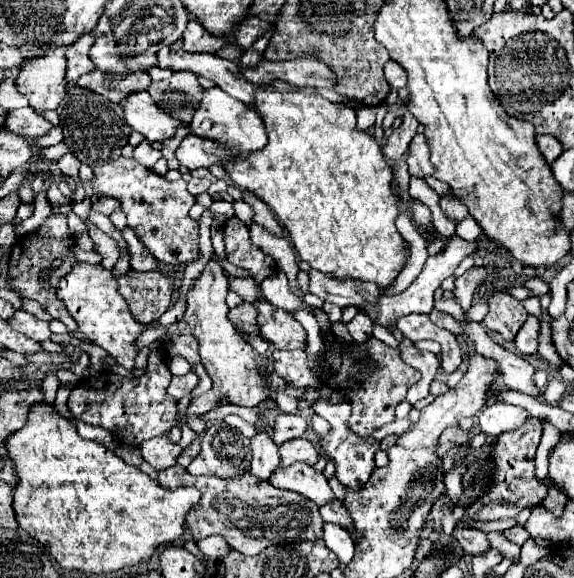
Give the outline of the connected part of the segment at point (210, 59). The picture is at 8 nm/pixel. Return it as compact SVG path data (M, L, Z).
M166 45L156 53L158 65L168 67L174 71L186 69L200 73L202 77L214 81L218 87L222 87L228 95L240 99L246 105L252 105L252 93L258 89L258 85L252 85L240 75L240 69L234 61L222 59L212 53L188 53L188 51L172 51L172 45Z

